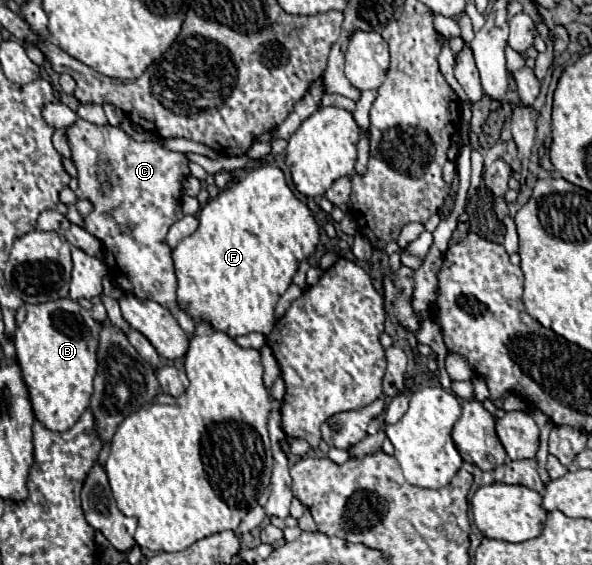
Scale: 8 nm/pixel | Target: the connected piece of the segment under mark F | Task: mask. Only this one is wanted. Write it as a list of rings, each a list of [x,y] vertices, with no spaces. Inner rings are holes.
[[[277,165],[251,169],[239,183],[221,191],[199,211],[199,227],[173,249],[175,273],[179,281],[177,299],[193,319],[205,319],[229,337],[249,333],[269,335],[275,327],[273,309],[279,297],[291,285],[299,263],[309,259],[319,243],[319,225],[311,209],[289,189],[283,171]]]

